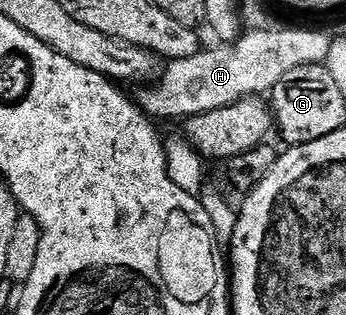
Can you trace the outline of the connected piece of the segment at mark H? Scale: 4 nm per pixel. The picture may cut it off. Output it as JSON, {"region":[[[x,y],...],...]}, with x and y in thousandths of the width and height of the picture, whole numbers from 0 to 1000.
{"region":[[[801,89],[792,98],[714,98],[673,140],[636,140],[607,159],[590,152],[549,184],[483,194],[471,206],[468,238],[439,260],[454,267],[408,286],[399,327],[431,375],[520,387],[549,368],[682,330],[717,305],[783,295],[789,273],[838,222],[939,200],[954,140],[951,114],[908,95]]]}

